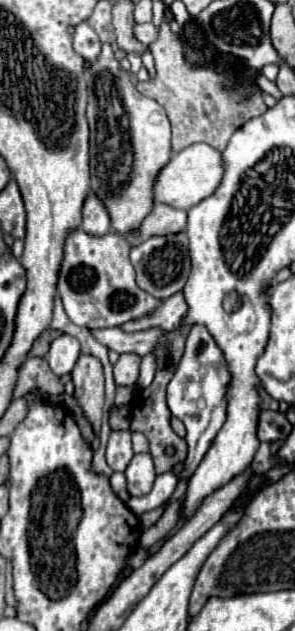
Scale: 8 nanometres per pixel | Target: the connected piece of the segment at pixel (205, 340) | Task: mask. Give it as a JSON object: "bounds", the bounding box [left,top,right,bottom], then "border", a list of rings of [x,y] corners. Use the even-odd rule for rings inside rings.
{"bounds":[168,325,230,481],"border":[[[194,325],[186,339],[186,351],[168,385],[168,405],[172,415],[176,415],[186,427],[188,441],[188,457],[184,461],[184,471],[178,475],[180,481],[190,479],[194,469],[200,465],[204,453],[208,451],[214,435],[226,421],[226,387],[230,383],[230,375],[226,371],[226,361],[222,359],[222,351],[214,343],[214,337],[202,325]],[[200,349],[206,349],[206,357]]]}

